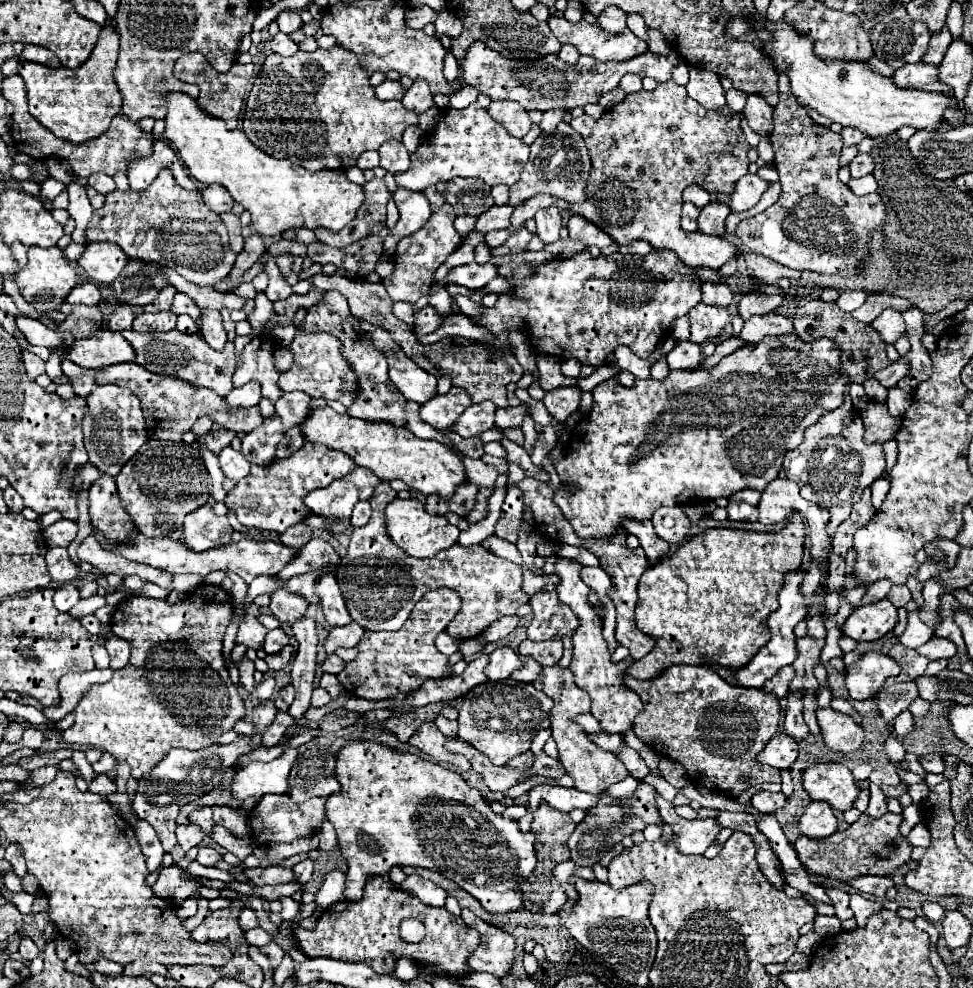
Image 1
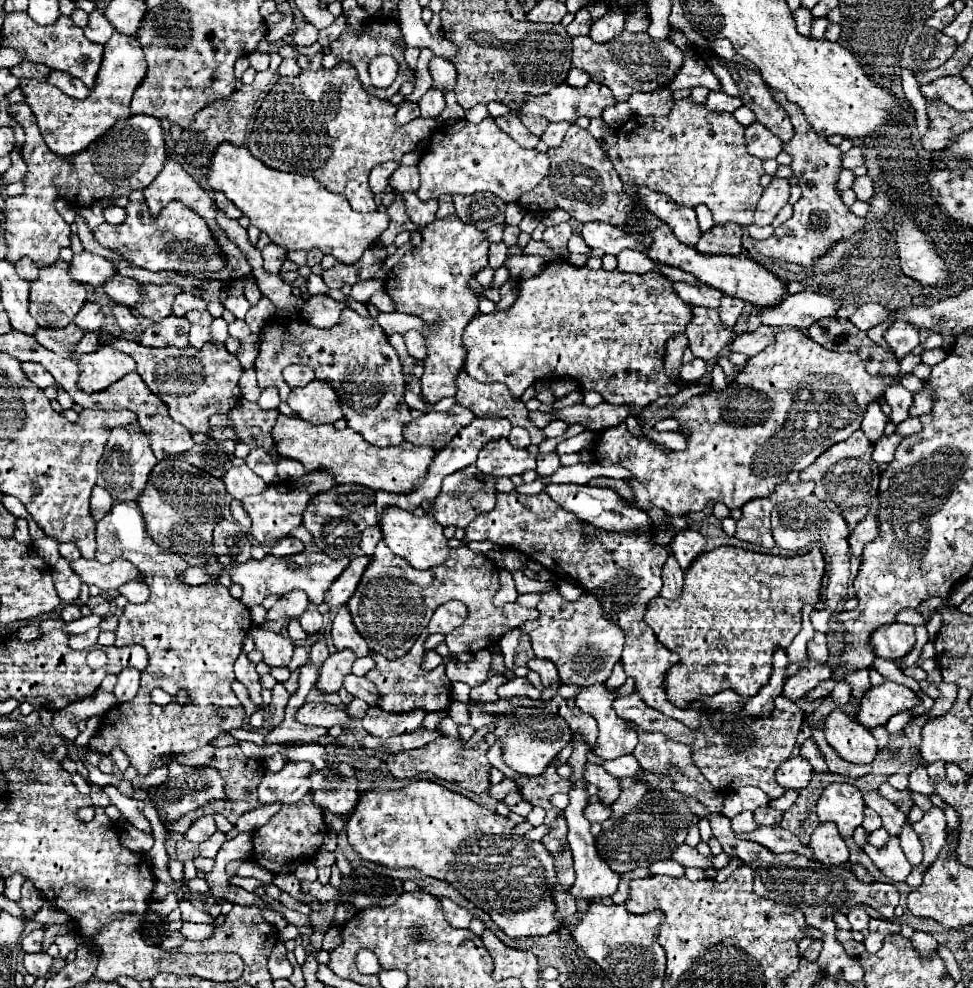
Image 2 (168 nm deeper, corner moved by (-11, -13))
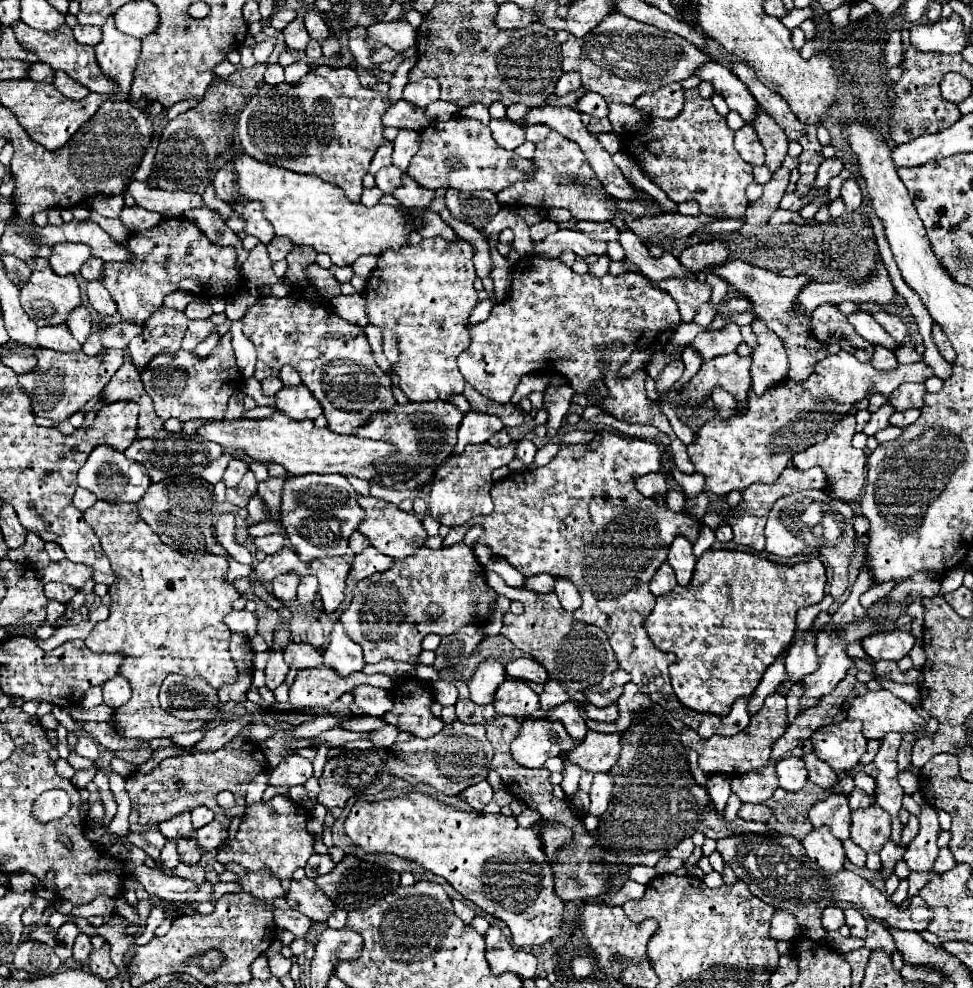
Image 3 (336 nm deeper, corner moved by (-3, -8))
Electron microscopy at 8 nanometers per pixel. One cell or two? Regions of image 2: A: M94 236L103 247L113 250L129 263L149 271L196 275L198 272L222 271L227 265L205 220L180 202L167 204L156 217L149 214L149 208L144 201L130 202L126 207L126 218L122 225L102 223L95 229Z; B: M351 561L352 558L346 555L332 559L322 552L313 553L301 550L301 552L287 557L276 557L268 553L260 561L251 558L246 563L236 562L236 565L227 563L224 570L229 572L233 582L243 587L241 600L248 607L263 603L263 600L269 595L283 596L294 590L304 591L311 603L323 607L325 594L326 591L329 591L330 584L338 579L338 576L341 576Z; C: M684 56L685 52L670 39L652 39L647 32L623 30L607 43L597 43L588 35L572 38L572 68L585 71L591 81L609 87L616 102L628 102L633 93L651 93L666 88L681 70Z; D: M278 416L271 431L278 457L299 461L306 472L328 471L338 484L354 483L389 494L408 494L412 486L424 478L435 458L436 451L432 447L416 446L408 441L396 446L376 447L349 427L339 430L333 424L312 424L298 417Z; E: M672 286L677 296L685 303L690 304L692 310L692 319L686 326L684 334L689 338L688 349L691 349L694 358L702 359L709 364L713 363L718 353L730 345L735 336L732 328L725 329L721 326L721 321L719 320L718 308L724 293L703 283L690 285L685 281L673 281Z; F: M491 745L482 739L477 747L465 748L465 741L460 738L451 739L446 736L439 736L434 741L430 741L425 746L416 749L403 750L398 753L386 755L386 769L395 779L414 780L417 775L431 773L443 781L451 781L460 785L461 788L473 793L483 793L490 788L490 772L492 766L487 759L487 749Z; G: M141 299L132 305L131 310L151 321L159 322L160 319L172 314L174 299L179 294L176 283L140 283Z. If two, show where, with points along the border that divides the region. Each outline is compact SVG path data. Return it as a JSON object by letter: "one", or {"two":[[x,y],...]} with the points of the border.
{"A":"one","B":"one","C":"one","D":"one","E":{"two":[[690,304],[695,303],[717,310]]},"F":"one","G":"one"}

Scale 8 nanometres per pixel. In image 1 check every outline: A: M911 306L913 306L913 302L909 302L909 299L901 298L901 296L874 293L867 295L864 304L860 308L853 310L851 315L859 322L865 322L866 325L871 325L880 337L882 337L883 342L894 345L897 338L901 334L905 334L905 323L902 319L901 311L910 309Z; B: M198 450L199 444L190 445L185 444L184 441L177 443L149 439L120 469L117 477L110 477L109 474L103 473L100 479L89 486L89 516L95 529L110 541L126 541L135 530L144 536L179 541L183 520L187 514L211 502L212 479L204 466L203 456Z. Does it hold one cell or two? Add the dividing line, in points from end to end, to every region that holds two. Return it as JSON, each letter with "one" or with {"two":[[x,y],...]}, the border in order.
{"A":{"two":[[900,311],[892,308],[884,309],[871,324]]},"B":{"two":[[115,477],[114,481],[119,501],[136,529]]}}

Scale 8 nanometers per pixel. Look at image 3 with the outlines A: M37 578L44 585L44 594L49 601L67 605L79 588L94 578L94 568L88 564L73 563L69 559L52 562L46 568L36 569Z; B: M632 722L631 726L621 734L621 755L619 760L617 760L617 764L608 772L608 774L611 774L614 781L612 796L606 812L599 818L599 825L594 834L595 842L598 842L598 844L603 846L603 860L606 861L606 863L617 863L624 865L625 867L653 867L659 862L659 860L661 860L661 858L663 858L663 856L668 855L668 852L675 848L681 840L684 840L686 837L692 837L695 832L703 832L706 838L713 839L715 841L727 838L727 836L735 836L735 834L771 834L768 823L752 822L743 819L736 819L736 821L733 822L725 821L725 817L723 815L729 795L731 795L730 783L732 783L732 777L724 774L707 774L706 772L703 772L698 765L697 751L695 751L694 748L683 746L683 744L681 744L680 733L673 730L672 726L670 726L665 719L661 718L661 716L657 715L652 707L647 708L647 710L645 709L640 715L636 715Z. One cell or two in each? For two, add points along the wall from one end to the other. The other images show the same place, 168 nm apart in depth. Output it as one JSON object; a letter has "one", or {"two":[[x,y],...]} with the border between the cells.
{"A":{"two":[[44,585],[48,581],[62,581],[77,589]]},"B":{"two":[[686,747],[685,756],[690,776],[705,791],[714,811],[722,816]]}}

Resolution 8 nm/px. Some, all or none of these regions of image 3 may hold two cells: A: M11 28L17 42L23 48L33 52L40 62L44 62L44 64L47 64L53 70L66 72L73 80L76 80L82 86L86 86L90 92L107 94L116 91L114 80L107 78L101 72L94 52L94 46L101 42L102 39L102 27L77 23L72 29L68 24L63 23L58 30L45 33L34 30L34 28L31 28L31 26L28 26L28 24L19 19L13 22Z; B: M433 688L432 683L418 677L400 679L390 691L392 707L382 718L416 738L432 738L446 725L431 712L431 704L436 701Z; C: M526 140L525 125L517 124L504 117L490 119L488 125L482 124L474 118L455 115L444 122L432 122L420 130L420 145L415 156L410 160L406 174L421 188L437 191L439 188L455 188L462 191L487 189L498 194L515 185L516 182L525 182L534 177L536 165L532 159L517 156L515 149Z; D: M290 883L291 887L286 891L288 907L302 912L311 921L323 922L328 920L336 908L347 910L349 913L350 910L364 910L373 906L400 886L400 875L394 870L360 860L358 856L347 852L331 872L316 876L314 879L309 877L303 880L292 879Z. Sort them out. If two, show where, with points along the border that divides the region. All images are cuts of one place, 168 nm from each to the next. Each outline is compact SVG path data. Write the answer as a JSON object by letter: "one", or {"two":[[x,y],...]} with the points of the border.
{"A":{"two":[[72,29],[73,36],[80,43],[93,46]]},"B":"one","C":{"two":[[488,124],[492,137],[502,147],[514,151]]},"D":{"two":[[314,879],[315,885],[336,907]]}}

